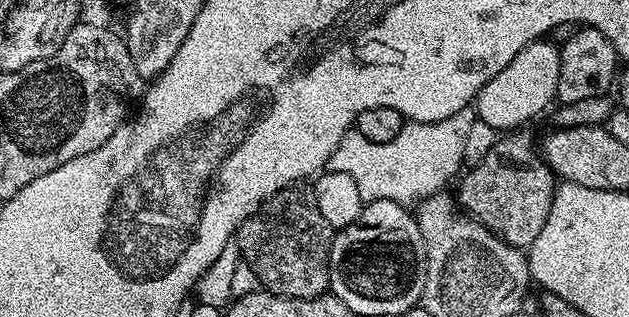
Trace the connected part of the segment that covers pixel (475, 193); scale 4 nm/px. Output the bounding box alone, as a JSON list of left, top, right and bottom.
[456,131,556,250]

